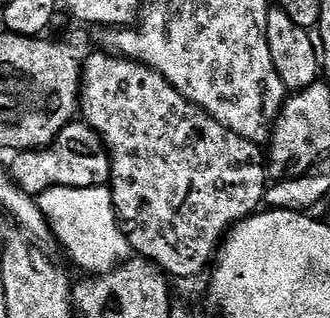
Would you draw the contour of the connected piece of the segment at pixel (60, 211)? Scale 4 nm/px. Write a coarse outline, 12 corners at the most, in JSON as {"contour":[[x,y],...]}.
{"contour":[[53,187],[37,200],[84,274],[133,250],[110,188]]}

